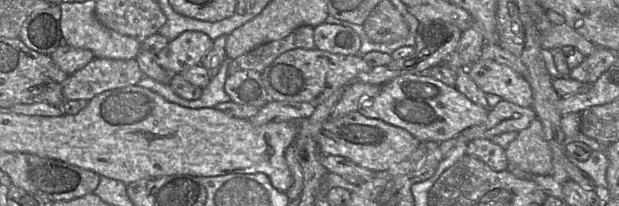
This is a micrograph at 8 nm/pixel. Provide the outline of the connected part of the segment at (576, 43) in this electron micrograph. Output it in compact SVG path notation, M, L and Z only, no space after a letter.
M567 24L553 25L548 32L542 33L541 45L545 50L572 46L585 57L590 56L597 49L594 43L587 40Z

